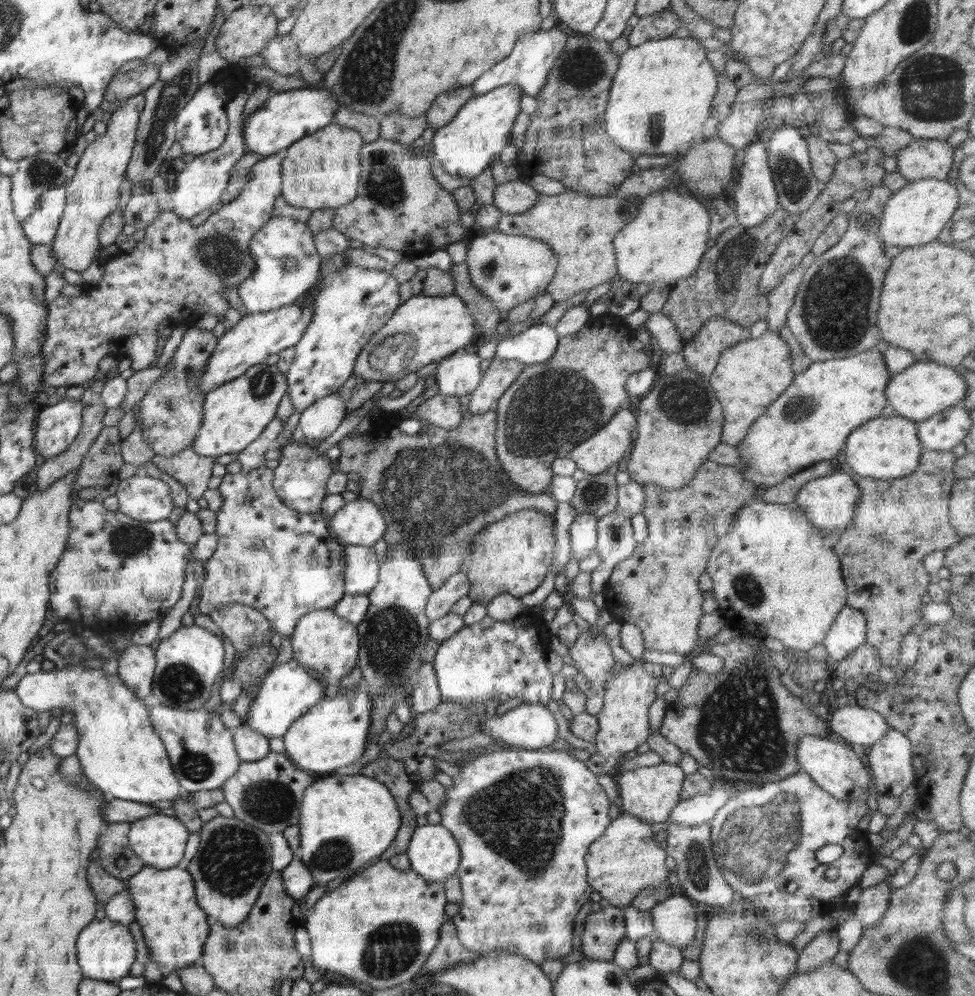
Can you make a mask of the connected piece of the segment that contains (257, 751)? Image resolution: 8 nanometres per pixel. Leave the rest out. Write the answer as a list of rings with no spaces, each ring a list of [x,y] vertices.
[[[246,724],[233,731],[233,743],[241,761],[257,761],[272,752],[268,740],[267,736]]]

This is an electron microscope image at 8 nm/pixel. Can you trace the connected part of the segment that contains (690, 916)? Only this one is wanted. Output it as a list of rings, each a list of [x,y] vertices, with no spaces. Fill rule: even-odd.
[[[676,891],[670,898],[651,908],[653,939],[679,949],[688,946],[696,932],[693,900]]]

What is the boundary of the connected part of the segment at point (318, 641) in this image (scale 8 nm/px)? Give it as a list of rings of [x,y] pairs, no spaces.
[[[333,609],[312,610],[303,614],[290,637],[293,658],[306,670],[318,672],[327,682],[341,680],[357,663],[360,639],[356,625],[338,616]]]

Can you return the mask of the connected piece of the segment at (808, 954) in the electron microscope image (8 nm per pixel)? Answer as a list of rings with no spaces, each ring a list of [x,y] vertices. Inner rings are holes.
[[[833,929],[820,931],[797,958],[797,970],[800,973],[812,972],[825,962],[832,961],[839,952],[839,938]]]

